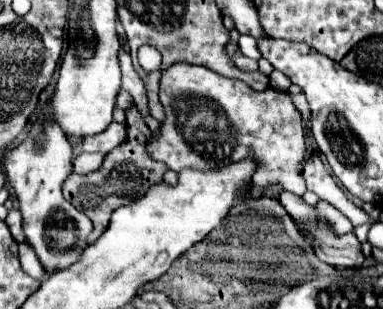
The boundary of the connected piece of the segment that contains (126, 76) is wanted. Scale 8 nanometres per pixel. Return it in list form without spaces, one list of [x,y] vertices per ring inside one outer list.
[[[123,52],[123,54],[119,56],[119,62],[121,62],[121,72],[123,72],[121,88],[127,90],[127,92],[133,96],[133,100],[135,100],[141,116],[151,116],[151,114],[149,114],[149,108],[147,108],[147,90],[145,90],[145,86],[143,86],[141,76],[139,76],[139,74],[133,70],[133,66],[131,66],[131,56],[129,56],[127,52]]]

